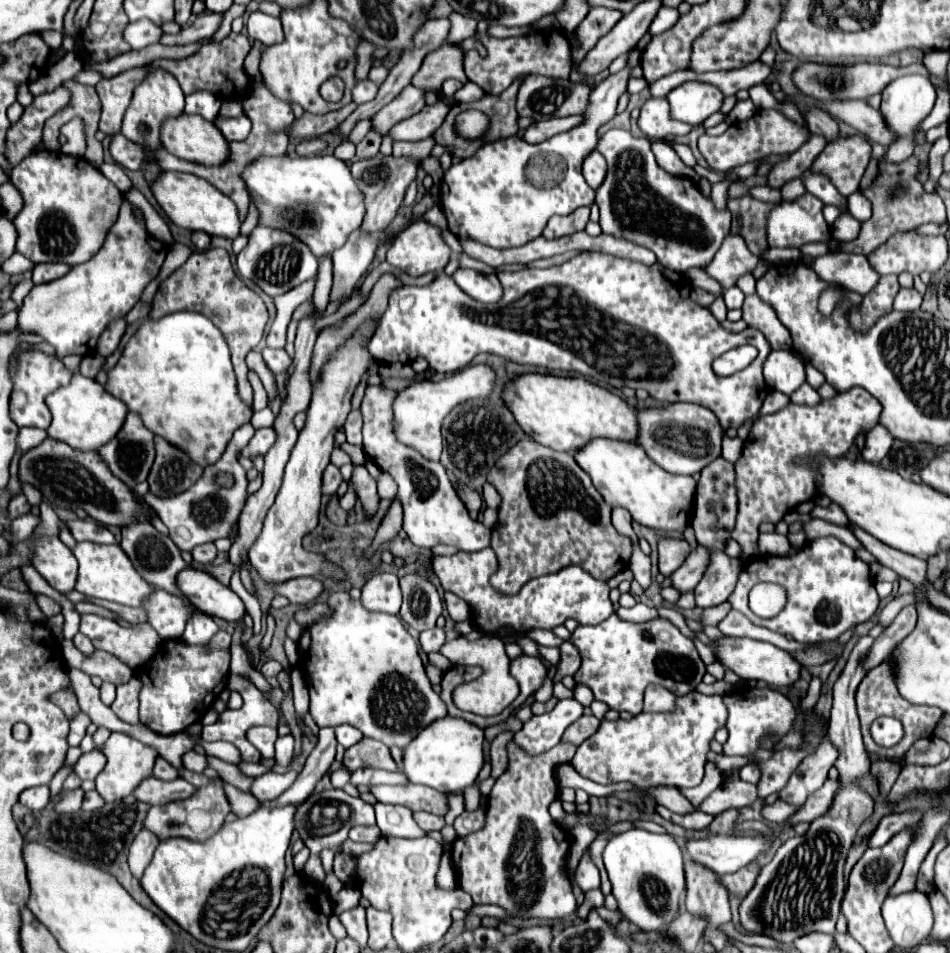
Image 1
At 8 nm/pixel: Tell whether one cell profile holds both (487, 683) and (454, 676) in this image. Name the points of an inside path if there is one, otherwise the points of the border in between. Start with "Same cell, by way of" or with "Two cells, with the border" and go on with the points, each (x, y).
Two cells, with the border (453, 665), (479, 666), (483, 669), (483, 673), (481, 673), (478, 679), (456, 686), (456, 689), (452, 692), (452, 700), (456, 705)

